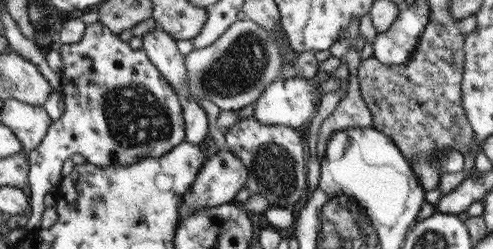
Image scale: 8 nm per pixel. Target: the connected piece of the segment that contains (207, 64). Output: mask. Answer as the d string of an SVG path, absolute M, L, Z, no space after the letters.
M243 16L213 45L193 49L184 59L190 98L207 99L224 111L236 111L253 104L266 86L281 75L282 57L278 45L263 28Z

